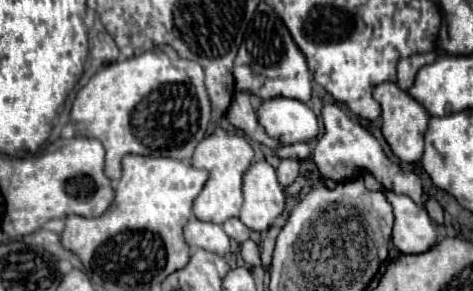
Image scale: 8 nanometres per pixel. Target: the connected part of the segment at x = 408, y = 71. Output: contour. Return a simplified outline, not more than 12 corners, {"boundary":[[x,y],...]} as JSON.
{"boundary":[[436,52],[398,62],[398,86],[410,90],[418,70],[436,60]]}

